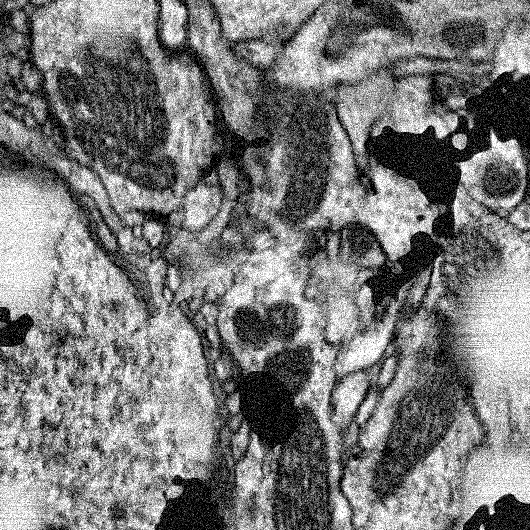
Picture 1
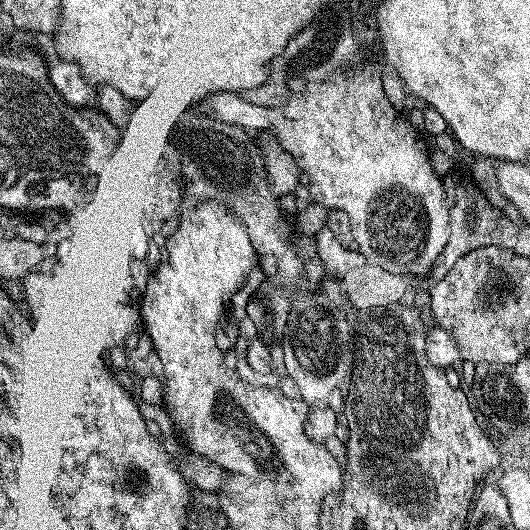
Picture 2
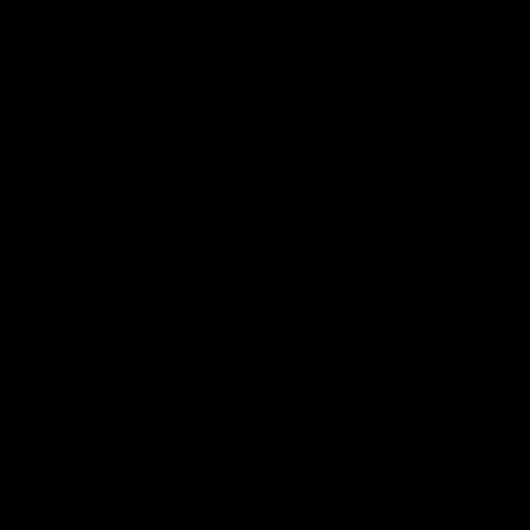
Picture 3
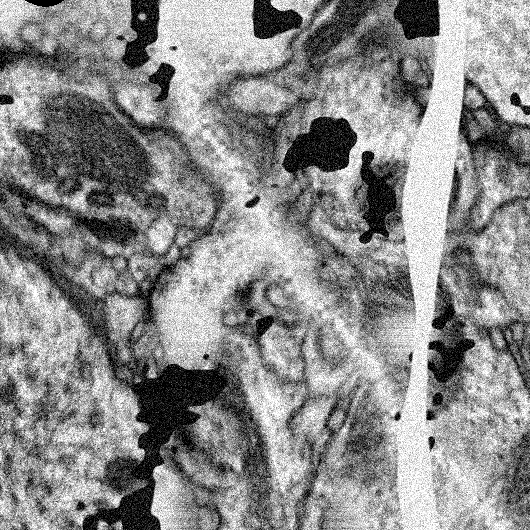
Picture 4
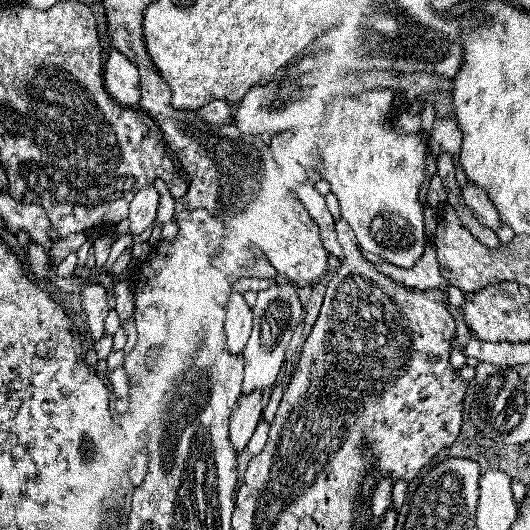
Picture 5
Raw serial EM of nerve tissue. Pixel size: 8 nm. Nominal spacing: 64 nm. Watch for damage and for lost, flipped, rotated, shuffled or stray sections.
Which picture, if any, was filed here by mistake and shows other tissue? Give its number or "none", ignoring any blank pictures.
none

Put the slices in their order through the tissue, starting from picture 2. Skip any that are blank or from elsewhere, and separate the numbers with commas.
2, 4, 5, 1

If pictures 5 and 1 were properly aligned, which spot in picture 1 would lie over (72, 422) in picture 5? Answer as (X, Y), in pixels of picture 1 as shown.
(173, 369)

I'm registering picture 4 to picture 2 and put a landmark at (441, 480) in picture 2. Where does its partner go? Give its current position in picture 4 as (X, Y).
(479, 439)

